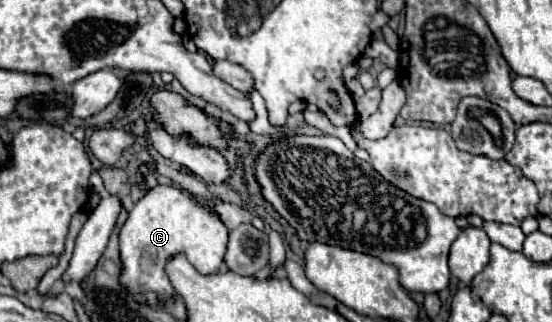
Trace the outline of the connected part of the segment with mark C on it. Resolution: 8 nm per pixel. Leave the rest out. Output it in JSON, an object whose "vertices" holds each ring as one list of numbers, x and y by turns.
{"vertices":[[157,184,149,188,139,202,135,202,119,232,123,260,121,284,127,288,129,296,141,302,159,304,159,296,175,296,163,270,165,262,173,254,183,252,201,274,217,272,225,256,227,232,227,226,213,208,185,196,173,184]]}

